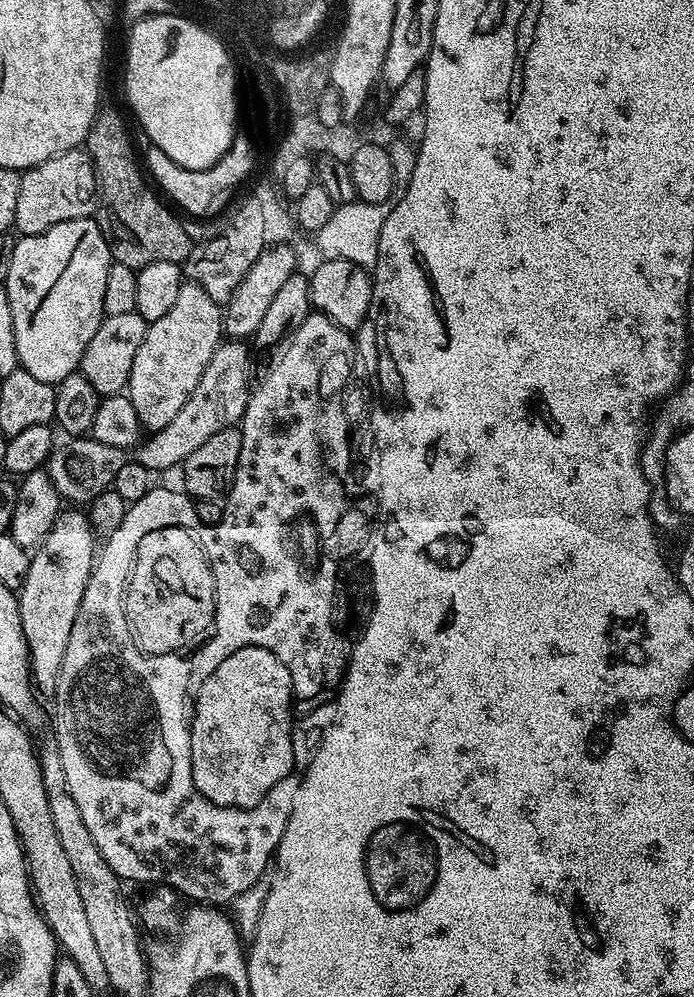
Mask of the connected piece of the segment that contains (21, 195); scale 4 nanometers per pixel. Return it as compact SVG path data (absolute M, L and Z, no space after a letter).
M72 148L32 168L23 169L20 172L20 181L22 187L18 189L18 214L15 226L15 231L20 236L37 236L50 230L50 226L58 226L58 222L86 220L96 211L96 175L92 169L92 159L87 151L80 148Z

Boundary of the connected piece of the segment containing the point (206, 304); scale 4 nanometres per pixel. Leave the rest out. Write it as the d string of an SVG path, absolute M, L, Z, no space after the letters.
M191 282L178 290L174 307L158 322L148 325L148 333L134 354L134 366L126 394L136 407L136 413L145 429L164 428L182 406L186 398L198 386L214 350L222 342L222 308L214 303L202 290L202 286Z

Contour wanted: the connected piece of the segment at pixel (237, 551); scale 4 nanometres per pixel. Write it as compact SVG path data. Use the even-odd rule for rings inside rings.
M313 311L306 318L306 322L296 328L283 348L284 353L273 362L272 369L264 376L264 381L257 388L255 385L251 389L244 418L238 425L240 433L244 436L240 465L236 471L234 486L228 492L226 503L223 505L219 524L203 524L196 513L195 503L180 490L171 492L168 488L154 486L142 498L129 503L122 526L118 526L118 530L114 530L114 534L110 534L103 541L92 566L86 594L78 610L78 618L74 618L74 630L70 630L70 642L66 642L66 654L62 658L62 670L54 693L54 739L62 758L62 770L66 770L66 783L70 786L70 794L74 794L74 802L78 802L78 810L86 821L86 830L90 830L90 835L94 837L94 842L102 858L106 858L110 870L114 870L114 874L124 882L134 880L169 884L184 895L190 896L194 899L192 901L203 902L208 906L227 905L238 894L242 894L242 890L254 886L254 882L258 882L258 878L265 875L273 863L276 847L280 844L282 834L286 830L286 822L292 813L294 794L292 788L284 788L284 792L268 792L268 788L274 786L282 775L277 776L272 783L248 784L248 780L256 780L256 740L280 740L280 744L264 744L264 748L293 748L292 744L286 744L286 732L292 735L294 732L305 732L308 729L308 704L304 700L314 699L323 690L324 664L329 659L324 653L324 640L328 640L328 584L320 588L320 580L316 580L316 584L308 584L308 580L300 576L300 568L296 568L287 541L290 539L290 529L301 518L310 520L321 533L331 533L338 526L339 518L346 507L344 479L348 473L348 454L344 436L345 423L341 420L340 395L343 394L344 387L348 384L348 375L352 372L354 336L349 329L338 326L338 322L334 322L330 317ZM256 642L262 644L266 652L256 652ZM276 700L278 732L272 732L270 720L276 720L276 714L272 714L272 710L276 710ZM240 786L244 788L244 792L248 792L248 796L234 796L234 792L240 792ZM260 794L262 802L272 802L274 808L256 804L256 798Z

